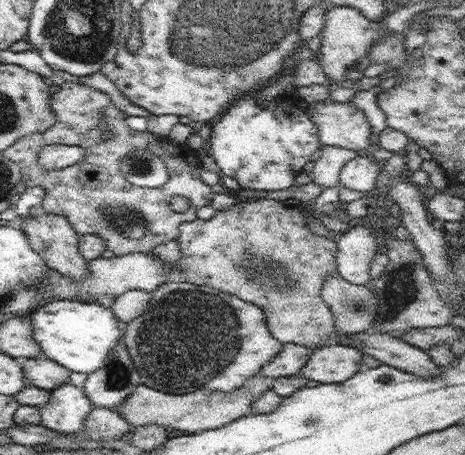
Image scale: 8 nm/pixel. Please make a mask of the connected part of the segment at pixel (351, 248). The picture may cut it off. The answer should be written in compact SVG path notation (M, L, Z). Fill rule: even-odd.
M362 226L352 227L335 241L337 272L353 284L370 285L373 278L369 267L379 249L371 230Z

